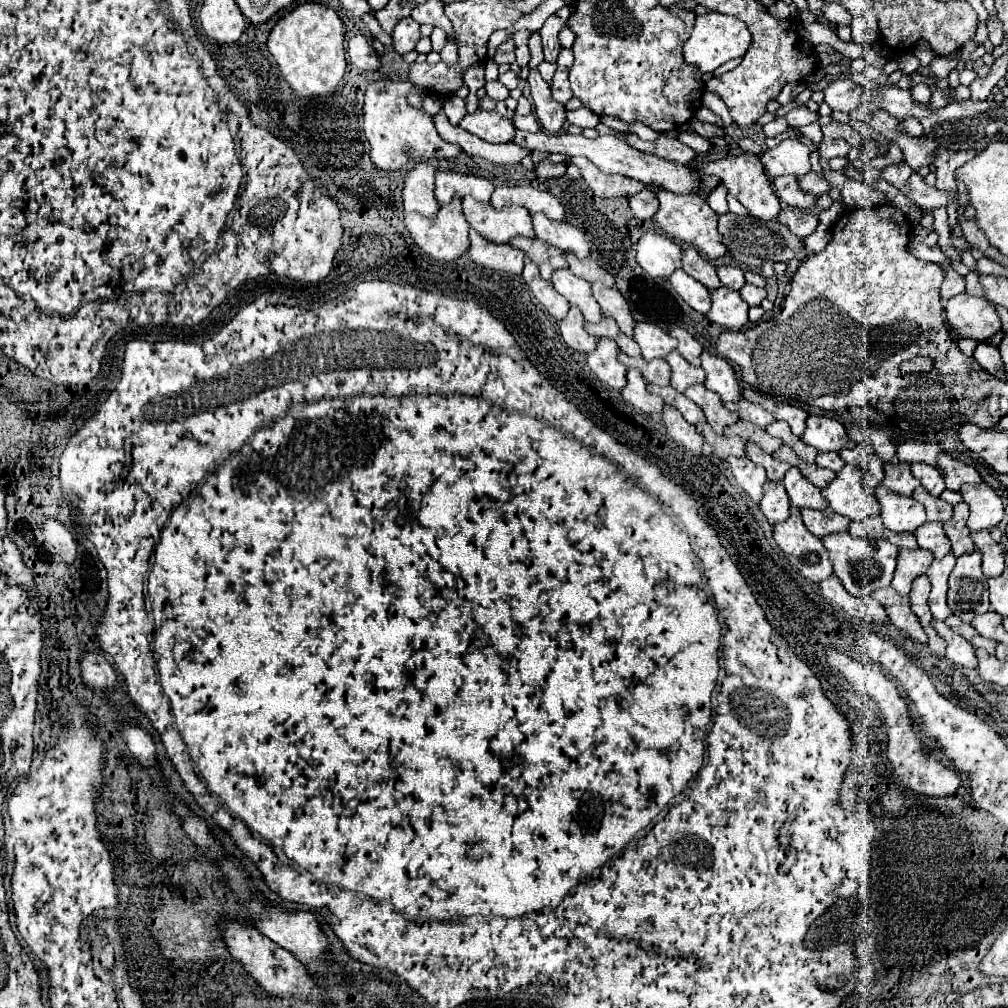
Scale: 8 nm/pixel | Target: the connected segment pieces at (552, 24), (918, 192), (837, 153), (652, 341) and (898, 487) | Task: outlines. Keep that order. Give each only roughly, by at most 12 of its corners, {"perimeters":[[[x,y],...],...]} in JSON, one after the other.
{"perimeters":[[[550,15],[540,29],[546,61],[560,52],[558,31],[566,23]],[[916,173],[908,179],[912,199],[924,211],[960,201],[958,193],[926,185]],[[824,139],[820,157],[846,157],[852,147],[844,139]],[[636,323],[644,359],[664,359],[676,339],[652,323]],[[884,463],[882,485],[910,497],[920,481],[908,463]]]}

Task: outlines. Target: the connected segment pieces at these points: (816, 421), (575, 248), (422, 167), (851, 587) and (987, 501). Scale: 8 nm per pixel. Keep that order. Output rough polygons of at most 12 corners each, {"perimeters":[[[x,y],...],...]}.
{"perimeters":[[[820,415],[806,419],[802,441],[818,451],[852,449],[842,423]],[[534,215],[534,233],[548,245],[590,255],[584,233],[566,221]],[[420,163],[402,189],[406,213],[436,215],[436,169]],[[850,533],[822,539],[854,597],[890,585],[898,547]],[[988,483],[960,489],[970,505],[968,529],[992,531],[1004,517]]]}

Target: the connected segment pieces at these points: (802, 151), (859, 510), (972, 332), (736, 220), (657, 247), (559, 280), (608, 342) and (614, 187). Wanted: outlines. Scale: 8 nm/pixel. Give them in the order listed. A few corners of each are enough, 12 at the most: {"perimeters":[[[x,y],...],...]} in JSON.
{"perimeters":[[[796,139],[760,153],[764,171],[804,175],[810,151]],[[854,465],[838,471],[822,495],[850,521],[880,517],[874,491]],[[968,293],[948,299],[956,337],[988,341],[1002,329],[994,305]],[[718,215],[722,243],[738,263],[806,257],[778,221]],[[660,233],[636,247],[638,265],[654,279],[682,267],[682,249]],[[568,269],[552,275],[554,289],[578,307],[588,323],[602,319],[590,283]],[[598,339],[586,357],[590,371],[612,389],[628,383],[618,343]],[[571,157],[596,197],[632,197],[644,183],[606,175],[585,157]]]}

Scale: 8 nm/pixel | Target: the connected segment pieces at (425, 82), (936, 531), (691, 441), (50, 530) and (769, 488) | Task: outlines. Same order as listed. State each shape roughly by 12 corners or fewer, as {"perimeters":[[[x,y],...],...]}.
{"perimeters":[[[411,63],[409,80],[423,89],[450,95],[454,67]],[[942,523],[914,531],[918,545],[942,559],[950,551]],[[664,407],[668,435],[698,455],[714,455],[674,407]],[[46,519],[44,537],[66,565],[76,561],[76,543],[56,519]],[[764,483],[760,509],[772,525],[788,519],[782,483]]]}

